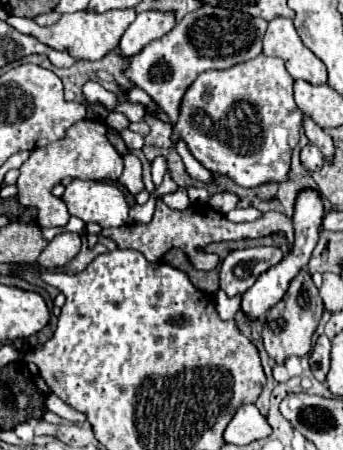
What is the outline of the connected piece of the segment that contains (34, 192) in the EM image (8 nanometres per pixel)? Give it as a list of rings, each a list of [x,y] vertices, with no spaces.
[[[80,120],[72,128],[66,130],[66,136],[36,148],[30,158],[20,166],[20,178],[18,178],[18,202],[22,206],[36,206],[38,208],[38,224],[42,228],[52,226],[64,226],[70,218],[66,206],[58,202],[50,194],[50,188],[60,184],[62,178],[82,178],[82,180],[106,180],[114,182],[120,178],[124,170],[124,158],[116,152],[116,148],[106,138],[106,124],[94,122],[94,120]]]

